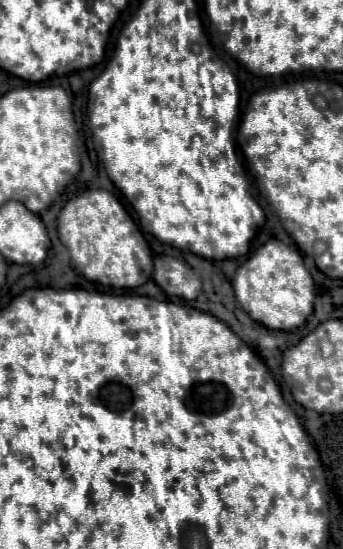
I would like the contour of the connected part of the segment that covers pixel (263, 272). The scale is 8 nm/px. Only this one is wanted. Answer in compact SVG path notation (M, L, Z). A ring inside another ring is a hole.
M279 239L261 245L233 275L233 291L239 305L269 329L293 331L313 313L316 285L303 265L303 256L294 247Z

